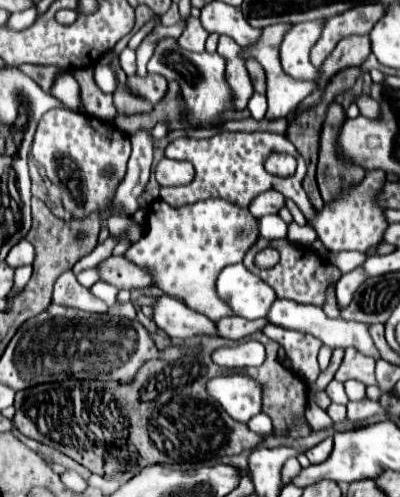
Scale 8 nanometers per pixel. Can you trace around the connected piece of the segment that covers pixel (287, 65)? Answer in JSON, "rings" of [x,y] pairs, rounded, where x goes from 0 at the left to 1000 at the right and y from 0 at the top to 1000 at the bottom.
{"rings":[[[805,40],[730,48],[715,64],[715,76],[700,85],[700,125],[715,149],[740,161],[780,161],[800,157],[800,145],[775,129],[770,105],[780,89],[795,80],[805,56]]]}

